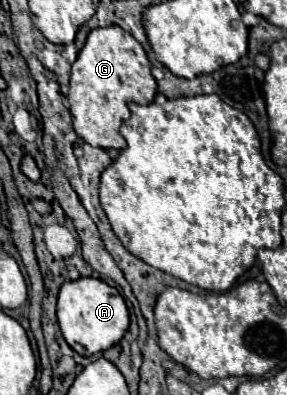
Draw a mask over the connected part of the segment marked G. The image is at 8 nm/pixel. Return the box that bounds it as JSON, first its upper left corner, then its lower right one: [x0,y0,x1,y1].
[67,25,157,151]

